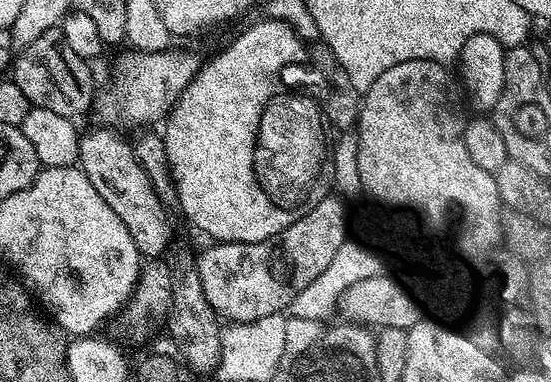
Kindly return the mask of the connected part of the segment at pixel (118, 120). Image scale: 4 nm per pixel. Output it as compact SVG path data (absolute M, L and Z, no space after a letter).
M126 50L115 60L115 69L111 72L111 85L107 88L107 93L103 97L98 97L94 105L94 115L99 115L104 125L119 126L115 124L124 124L131 128L134 124L147 124L143 126L155 126L155 124L168 115L170 109L174 108L179 95L189 86L189 82L199 73L201 60L198 60L191 52L171 52L164 50L161 52L140 52L138 50Z

